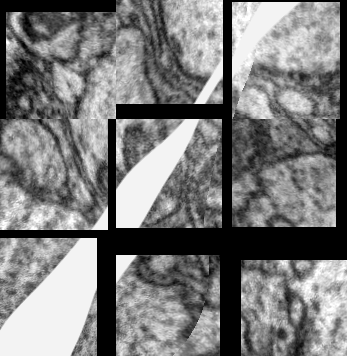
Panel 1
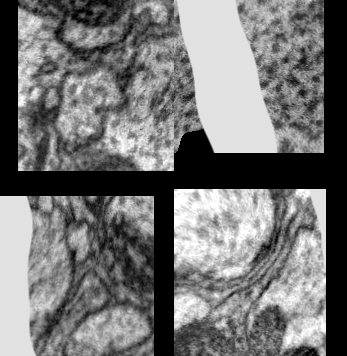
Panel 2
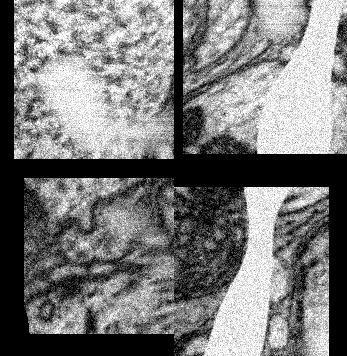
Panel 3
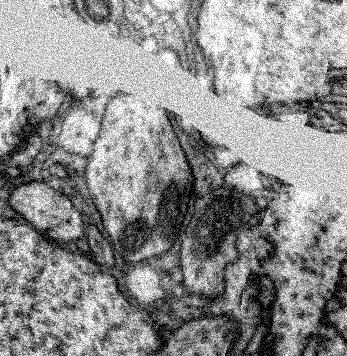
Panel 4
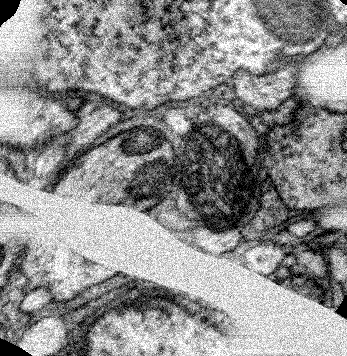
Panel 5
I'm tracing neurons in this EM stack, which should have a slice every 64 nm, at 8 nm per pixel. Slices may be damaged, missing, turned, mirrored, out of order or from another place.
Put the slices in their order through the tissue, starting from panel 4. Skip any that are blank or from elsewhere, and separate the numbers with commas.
4, 1, 2, 3, 5

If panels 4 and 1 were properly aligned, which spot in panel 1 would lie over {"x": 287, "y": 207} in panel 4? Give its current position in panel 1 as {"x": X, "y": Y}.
{"x": 294, "y": 182}

